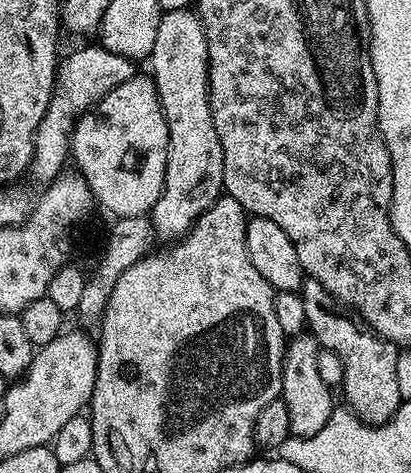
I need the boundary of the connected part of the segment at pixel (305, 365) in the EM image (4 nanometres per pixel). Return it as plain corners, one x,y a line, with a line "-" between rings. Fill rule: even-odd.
311,333
291,336
284,348
280,398
286,405
289,432
298,438
314,437
316,433
321,432
322,425
330,421
334,410
333,388
328,387
326,381
322,381
318,369
318,353
321,350
320,343

